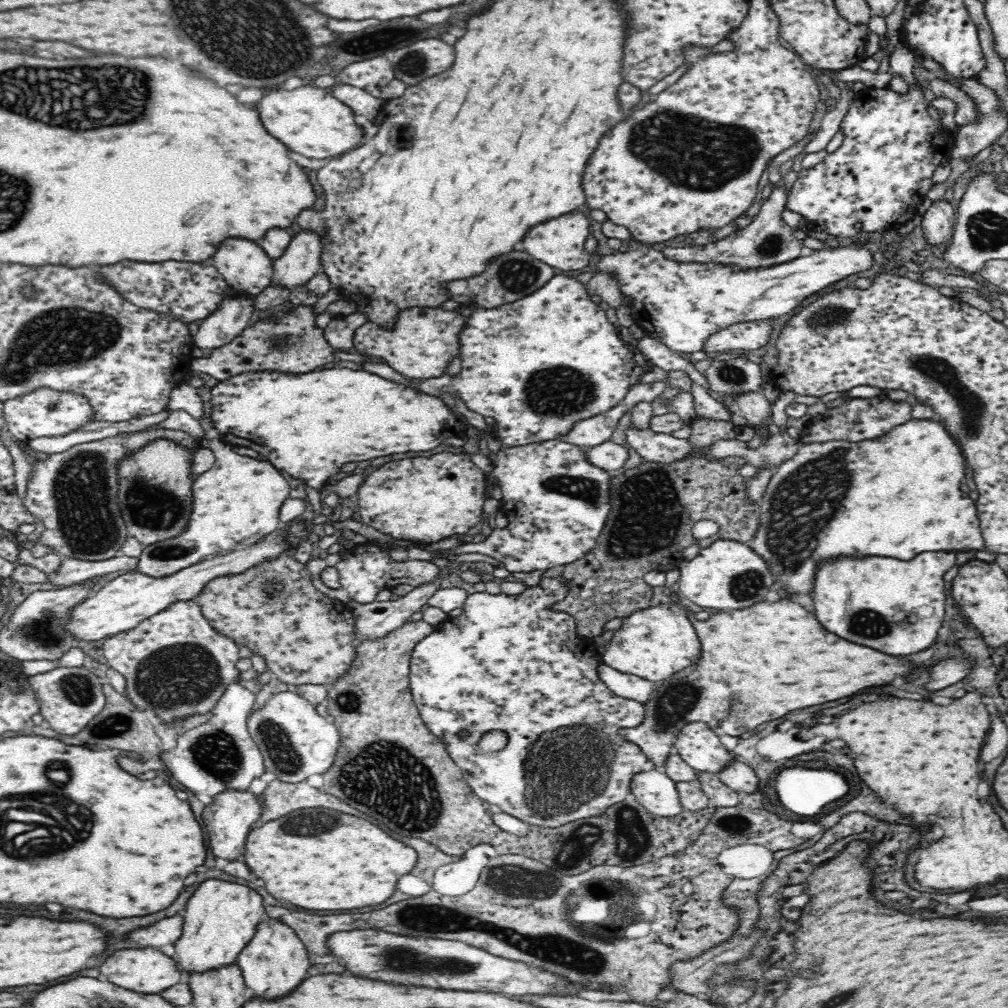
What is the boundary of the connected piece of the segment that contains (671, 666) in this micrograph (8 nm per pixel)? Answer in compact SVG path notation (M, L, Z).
M665 603L638 610L626 617L600 657L602 662L618 672L632 674L656 683L665 681L676 672L698 662L702 652L698 638L687 612L680 606Z

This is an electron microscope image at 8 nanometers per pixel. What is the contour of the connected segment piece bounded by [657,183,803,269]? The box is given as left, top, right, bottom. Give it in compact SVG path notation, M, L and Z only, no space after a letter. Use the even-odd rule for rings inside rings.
M779 183L773 185L773 190L767 200L764 200L758 214L753 221L741 229L733 230L727 237L712 244L690 244L686 247L670 247L660 243L658 249L670 257L670 260L678 262L721 263L722 265L734 265L740 269L768 267L774 264L783 264L802 256L802 242L792 234L793 228L786 224L782 218L785 205L789 196L786 187Z

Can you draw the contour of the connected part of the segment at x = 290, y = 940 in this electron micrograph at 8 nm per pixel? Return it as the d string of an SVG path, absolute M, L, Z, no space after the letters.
M264 916L263 920L260 920L252 940L242 948L236 963L243 972L246 986L252 988L256 996L268 1000L290 994L306 978L306 970L310 968L308 952L295 930L285 922L269 916Z

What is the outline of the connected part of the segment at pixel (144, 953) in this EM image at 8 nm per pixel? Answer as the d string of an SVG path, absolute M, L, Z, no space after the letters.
M126 948L126 950L118 950L114 954L110 954L104 964L100 966L100 972L106 976L106 980L110 980L116 986L122 986L126 990L134 990L134 992L144 992L144 994L158 994L170 986L178 984L180 980L184 980L184 972L178 970L172 958L168 958L166 954L162 954L160 950L154 948Z

